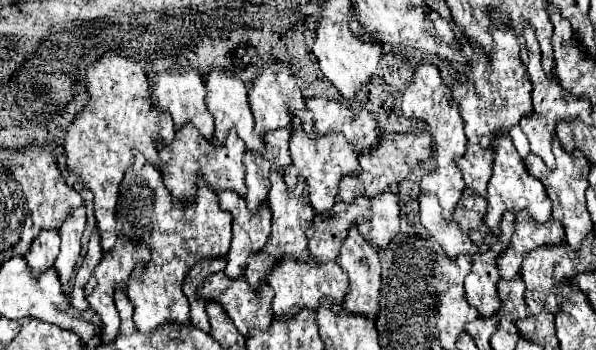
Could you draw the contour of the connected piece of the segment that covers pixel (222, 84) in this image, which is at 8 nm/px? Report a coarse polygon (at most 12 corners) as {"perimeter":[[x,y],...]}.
{"perimeter":[[225,72],[205,76],[215,142],[231,128],[249,150],[265,150],[253,132],[247,86]]}

